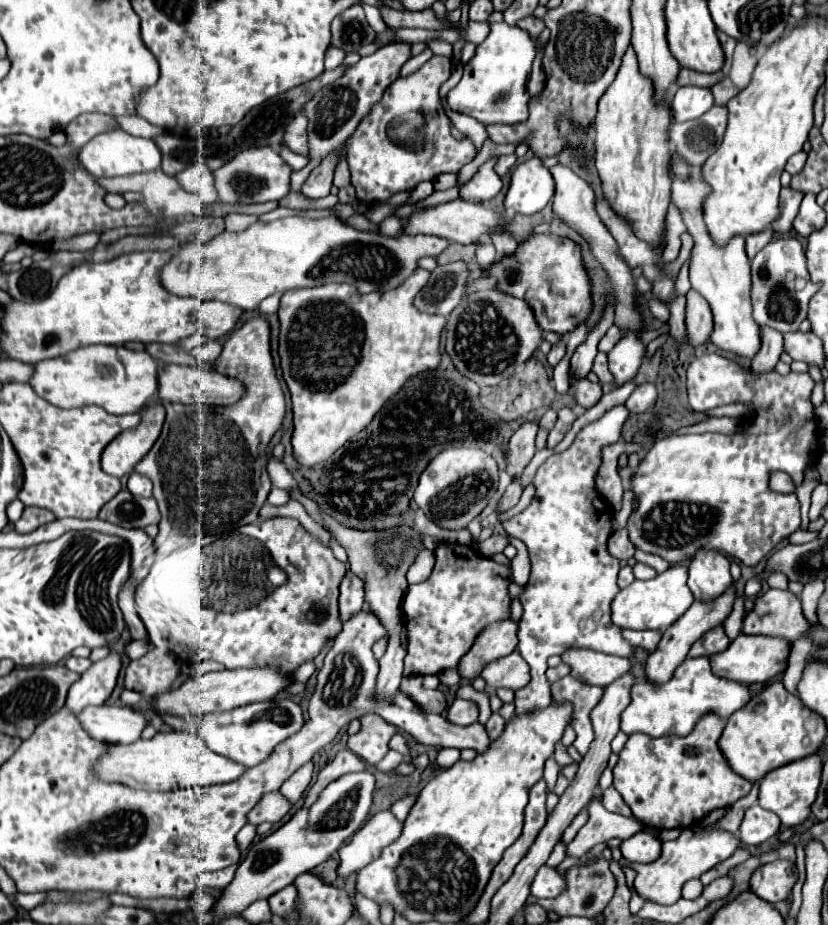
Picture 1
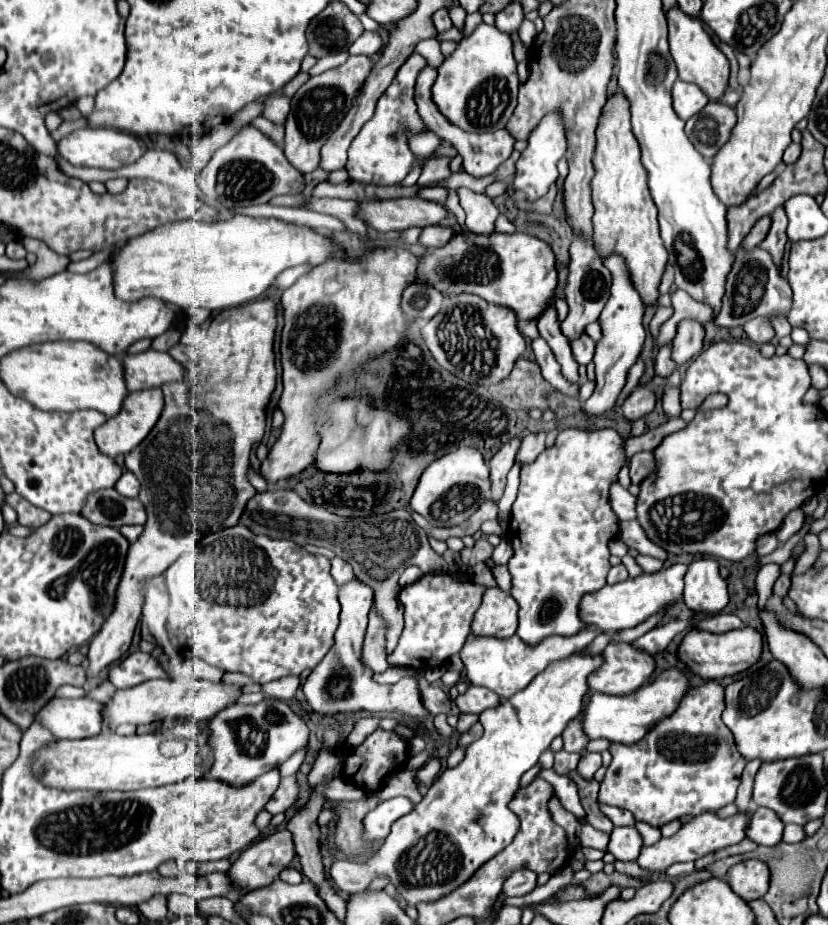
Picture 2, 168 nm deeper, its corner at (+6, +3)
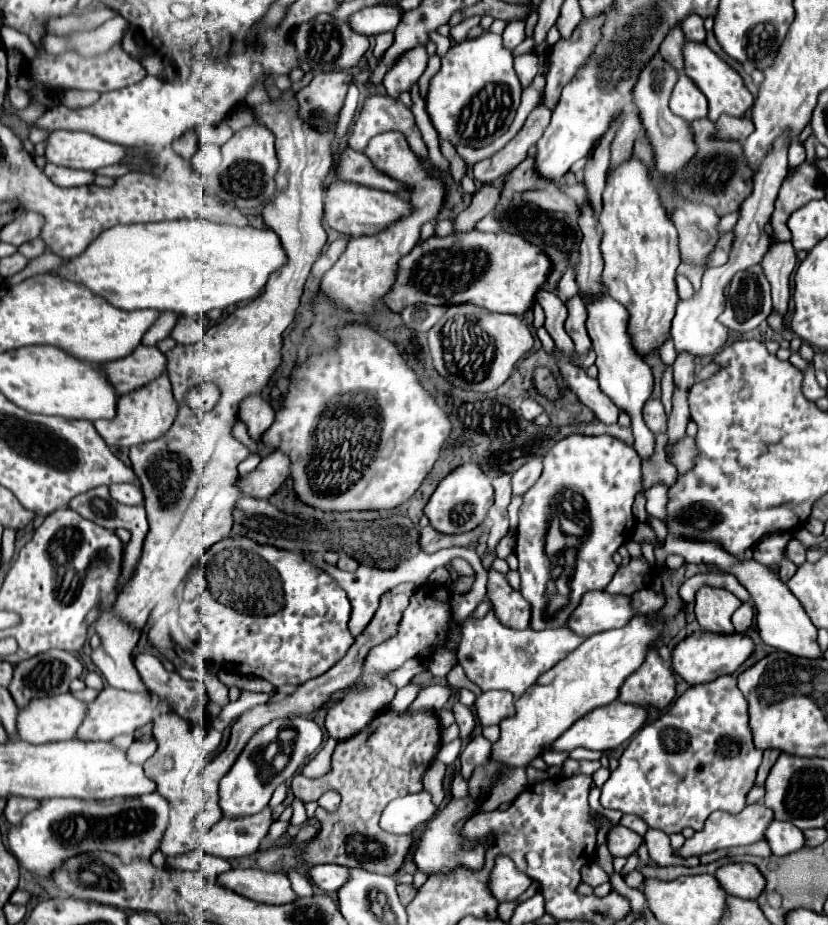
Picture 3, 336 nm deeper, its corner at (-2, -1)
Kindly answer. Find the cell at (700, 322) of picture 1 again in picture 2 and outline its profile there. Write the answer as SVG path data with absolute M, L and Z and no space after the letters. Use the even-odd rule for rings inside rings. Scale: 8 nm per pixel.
M684 318L678 322L676 338L672 340L672 358L680 366L700 354L704 340L704 324L692 318Z

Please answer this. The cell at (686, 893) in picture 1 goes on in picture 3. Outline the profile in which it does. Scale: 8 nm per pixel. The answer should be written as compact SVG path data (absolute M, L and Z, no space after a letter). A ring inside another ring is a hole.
M648 830L644 836L646 844L648 844L648 854L650 858L658 864L658 866L680 866L695 867L700 864L698 857L693 856L687 859L682 859L680 856L674 856L674 850L670 846L670 838L666 832L662 830Z

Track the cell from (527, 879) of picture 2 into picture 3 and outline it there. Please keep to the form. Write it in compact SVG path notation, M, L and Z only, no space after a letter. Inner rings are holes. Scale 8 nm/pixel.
M498 856L488 880L490 892L498 902L516 900L530 886L530 882L532 880L520 872L508 856Z

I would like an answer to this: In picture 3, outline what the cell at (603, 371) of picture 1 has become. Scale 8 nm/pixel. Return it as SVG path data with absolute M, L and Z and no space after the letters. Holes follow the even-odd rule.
M572 296L568 302L566 302L566 308L568 308L568 320L566 320L566 332L568 336L574 340L574 346L576 346L576 352L580 356L586 356L588 350L592 348L592 342L590 342L590 336L586 332L586 308L584 308L584 302L580 296Z

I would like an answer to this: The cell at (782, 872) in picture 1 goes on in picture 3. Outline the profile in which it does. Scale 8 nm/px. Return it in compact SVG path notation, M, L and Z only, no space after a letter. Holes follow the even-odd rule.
M728 862L716 870L718 884L732 896L756 900L764 890L764 878L760 870L752 864L736 864Z

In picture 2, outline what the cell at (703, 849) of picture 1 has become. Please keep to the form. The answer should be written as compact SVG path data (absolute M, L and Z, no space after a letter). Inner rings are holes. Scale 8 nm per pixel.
M700 814L694 816L690 822L682 824L682 828L670 836L670 838L660 838L654 846L646 846L642 848L640 856L638 856L638 866L650 874L664 874L668 866L676 864L676 862L694 862L706 854L712 854L720 848L738 844L744 838L744 828L748 824L748 814L734 814L730 818L718 818L714 814Z

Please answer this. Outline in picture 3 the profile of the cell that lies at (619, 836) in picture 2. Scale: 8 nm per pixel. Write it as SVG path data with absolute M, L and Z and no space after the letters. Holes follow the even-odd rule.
M610 826L606 834L606 844L612 856L630 856L632 852L638 850L642 842L642 836L634 834L626 826Z

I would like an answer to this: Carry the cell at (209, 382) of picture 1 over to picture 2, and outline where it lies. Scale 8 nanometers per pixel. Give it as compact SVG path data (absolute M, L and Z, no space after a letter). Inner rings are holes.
M146 350L142 354L124 356L126 386L130 392L162 388L168 382L186 380L186 370L170 354Z

